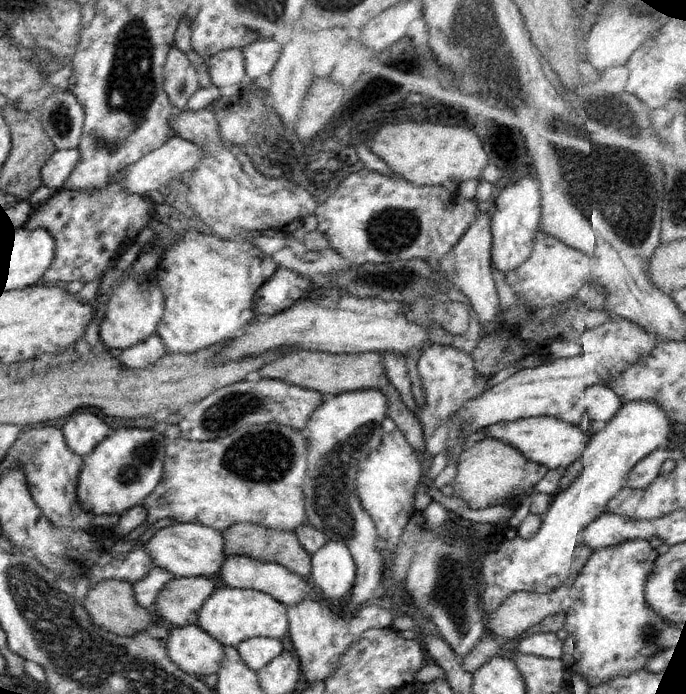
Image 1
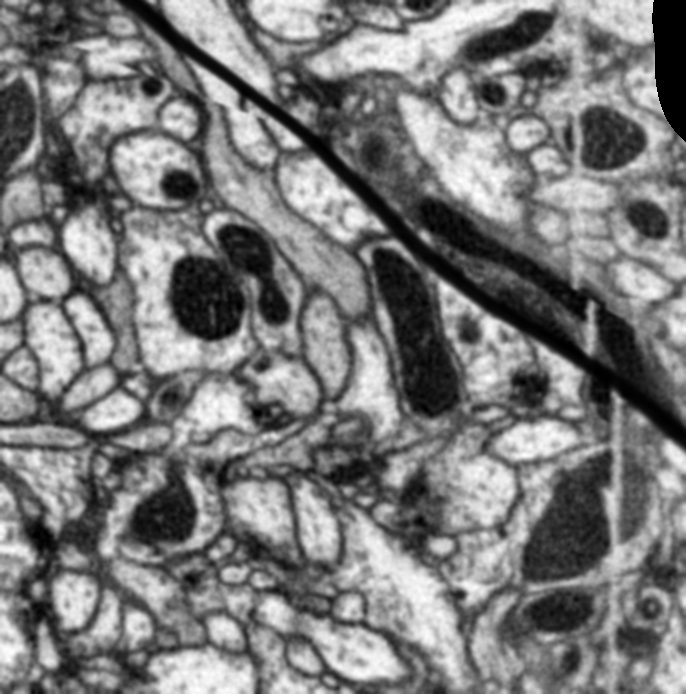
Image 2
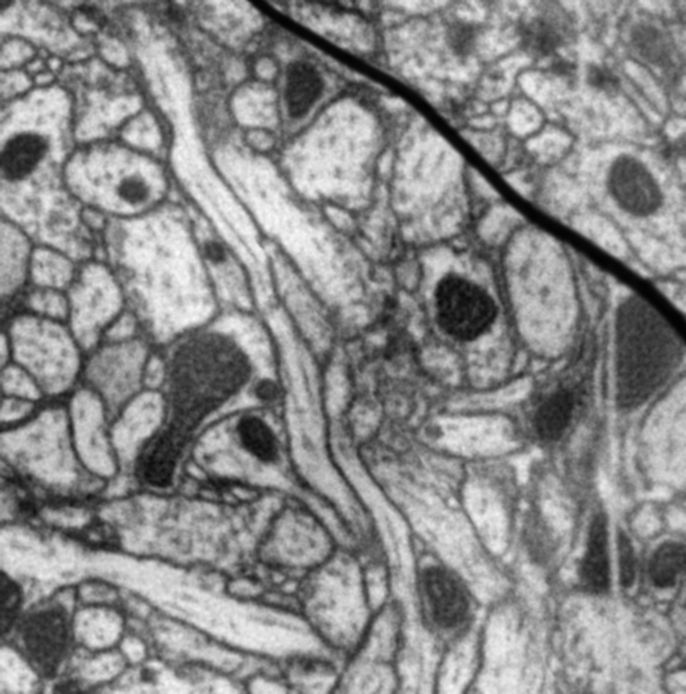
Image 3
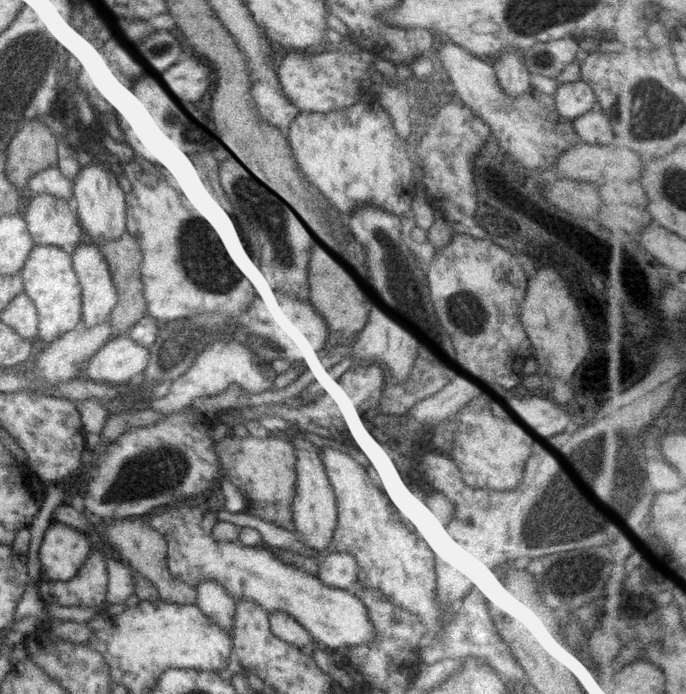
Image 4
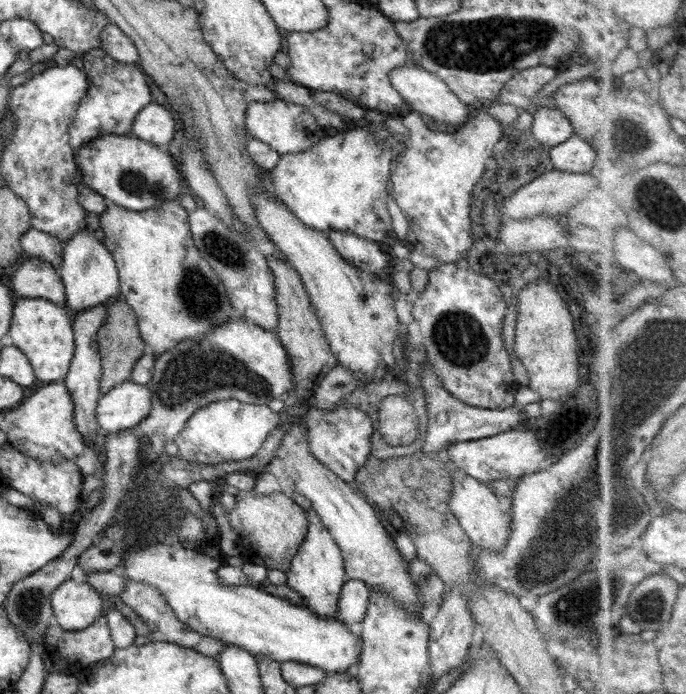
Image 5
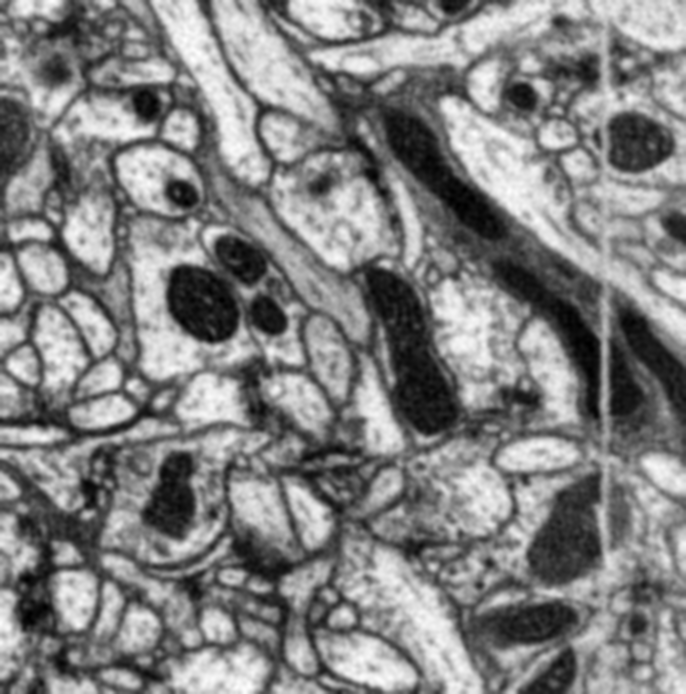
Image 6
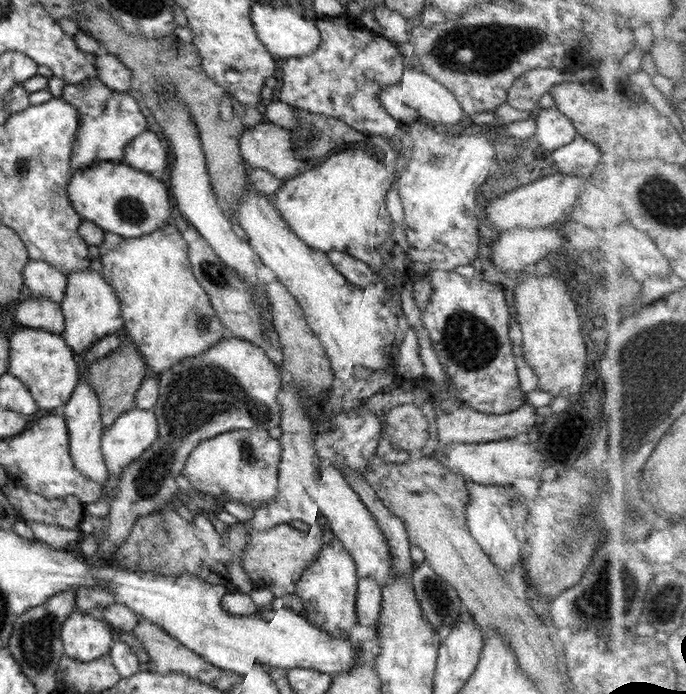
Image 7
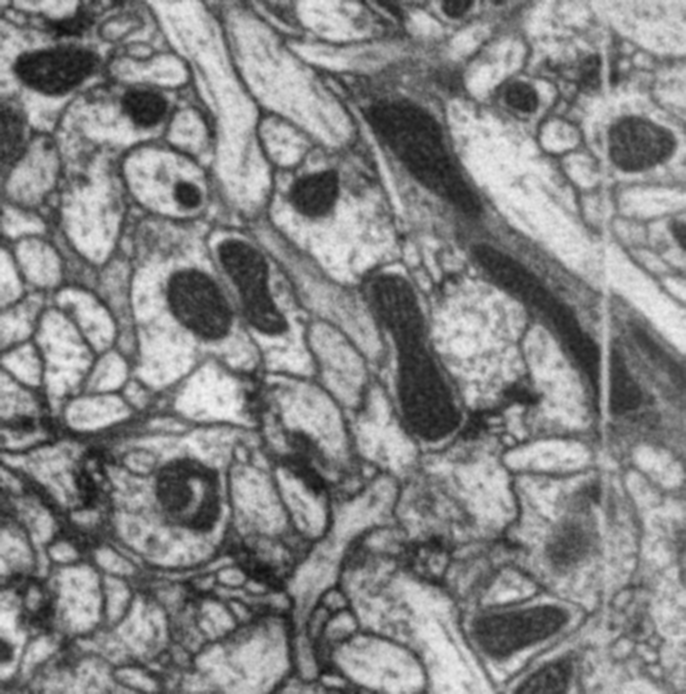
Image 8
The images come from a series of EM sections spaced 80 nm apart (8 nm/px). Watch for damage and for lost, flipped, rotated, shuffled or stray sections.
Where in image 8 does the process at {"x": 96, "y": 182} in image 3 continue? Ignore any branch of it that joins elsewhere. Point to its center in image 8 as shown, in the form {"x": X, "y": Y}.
{"x": 167, "y": 183}

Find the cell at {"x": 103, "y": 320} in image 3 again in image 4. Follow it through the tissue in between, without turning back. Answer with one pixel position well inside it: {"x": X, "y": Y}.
{"x": 101, "y": 207}

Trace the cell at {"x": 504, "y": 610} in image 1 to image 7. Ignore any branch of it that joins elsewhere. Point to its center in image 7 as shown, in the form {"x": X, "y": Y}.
{"x": 166, "y": 656}

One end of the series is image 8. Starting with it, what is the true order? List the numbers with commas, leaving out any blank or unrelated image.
8, 6, 2, 4, 1, 5, 7, 3

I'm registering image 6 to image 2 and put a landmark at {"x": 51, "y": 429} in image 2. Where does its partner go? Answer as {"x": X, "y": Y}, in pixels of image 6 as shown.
{"x": 51, "y": 427}

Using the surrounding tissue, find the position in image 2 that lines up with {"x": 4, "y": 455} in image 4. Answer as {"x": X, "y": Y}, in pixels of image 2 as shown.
{"x": 12, "y": 506}

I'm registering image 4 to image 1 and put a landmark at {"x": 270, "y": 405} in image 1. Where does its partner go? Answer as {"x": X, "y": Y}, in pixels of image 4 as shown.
{"x": 271, "y": 237}

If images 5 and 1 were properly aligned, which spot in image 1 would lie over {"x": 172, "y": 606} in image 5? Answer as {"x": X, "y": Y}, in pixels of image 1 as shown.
{"x": 537, "y": 592}

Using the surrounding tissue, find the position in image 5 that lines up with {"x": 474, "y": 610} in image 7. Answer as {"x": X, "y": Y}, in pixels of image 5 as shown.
{"x": 462, "y": 604}

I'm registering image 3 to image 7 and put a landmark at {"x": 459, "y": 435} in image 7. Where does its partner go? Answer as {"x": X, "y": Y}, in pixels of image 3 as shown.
{"x": 452, "y": 412}

